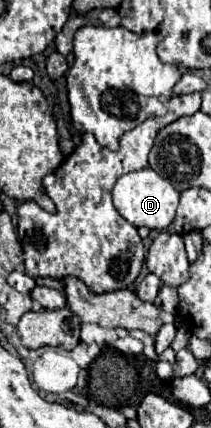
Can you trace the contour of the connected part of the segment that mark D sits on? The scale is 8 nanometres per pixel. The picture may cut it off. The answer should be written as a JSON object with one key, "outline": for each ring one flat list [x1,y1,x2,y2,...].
{"outline":[[150,167,122,175,116,181,114,191,112,191,114,207,126,221,130,221,136,227,148,227,148,229,158,229,158,231,166,229,174,221,176,207,178,207,178,195,180,193]]}

